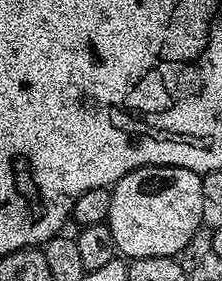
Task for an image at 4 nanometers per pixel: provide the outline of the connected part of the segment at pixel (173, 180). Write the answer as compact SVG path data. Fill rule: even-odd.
M143 166L129 172L111 190L111 203L106 223L111 227L116 251L128 259L169 258L178 255L200 227L204 225L203 175L184 166Z

